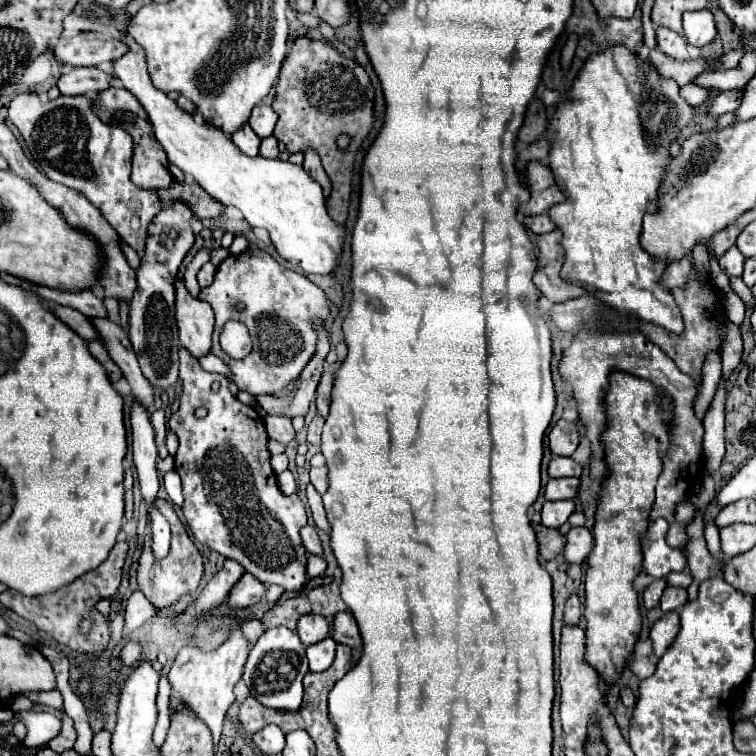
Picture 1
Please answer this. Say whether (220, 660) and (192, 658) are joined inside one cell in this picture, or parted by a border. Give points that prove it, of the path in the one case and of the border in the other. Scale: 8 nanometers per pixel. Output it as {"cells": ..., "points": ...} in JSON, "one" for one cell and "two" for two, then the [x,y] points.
{"cells":"one","points":[[206,659]]}

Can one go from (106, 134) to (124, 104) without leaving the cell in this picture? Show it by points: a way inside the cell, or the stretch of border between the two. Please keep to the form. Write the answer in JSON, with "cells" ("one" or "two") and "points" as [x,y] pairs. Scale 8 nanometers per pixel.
{"cells":"two","points":[[92,97],[94,102],[93,110],[98,114],[98,117],[102,118],[102,121],[119,125],[132,136],[132,183],[141,188],[157,190]]}

